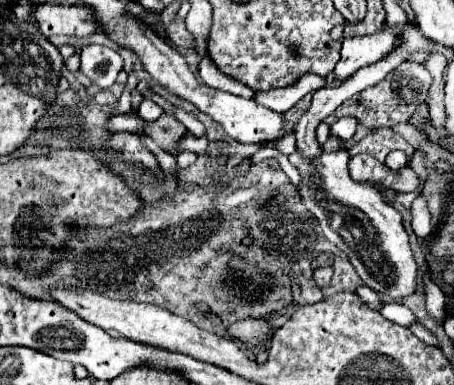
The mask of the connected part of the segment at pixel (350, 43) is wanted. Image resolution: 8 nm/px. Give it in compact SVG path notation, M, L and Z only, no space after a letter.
M336 25L331 30L331 37L341 41L340 60L334 68L334 74L338 80L346 80L358 68L368 66L372 62L378 62L394 46L398 46L398 34L394 30L390 30L388 26L384 26L382 30L378 30L370 36L345 38L342 26Z

